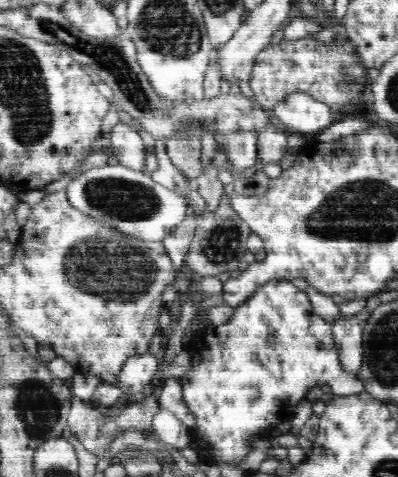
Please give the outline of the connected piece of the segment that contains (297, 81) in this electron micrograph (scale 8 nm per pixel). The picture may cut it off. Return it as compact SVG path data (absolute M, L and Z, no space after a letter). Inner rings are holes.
M309 34L297 41L283 40L279 45L269 45L260 51L255 56L248 82L255 100L264 110L273 110L293 91L304 91L327 103L334 111L339 111L339 107L349 105L355 97L361 97L369 80L367 66L347 37L336 37L332 43L325 45Z

